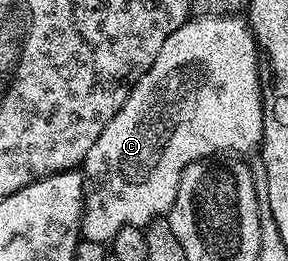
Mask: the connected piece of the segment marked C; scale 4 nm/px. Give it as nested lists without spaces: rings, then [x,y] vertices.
[[[197,16],[192,20],[186,20],[178,30],[171,32],[167,40],[163,40],[163,48],[159,48],[159,56],[155,56],[155,64],[142,78],[133,86],[133,91],[127,96],[123,108],[99,132],[99,140],[91,144],[91,152],[87,152],[83,163],[83,173],[85,176],[85,211],[81,216],[81,237],[96,242],[112,243],[115,232],[119,228],[128,226],[140,226],[145,228],[157,219],[164,219],[169,210],[175,204],[175,192],[179,188],[179,180],[183,172],[191,164],[216,159],[218,156],[245,156],[252,155],[261,145],[263,136],[263,104],[261,103],[261,73],[257,53],[257,42],[253,38],[253,32],[249,29],[249,23],[241,16],[226,16],[224,18],[214,18],[212,16]]]

